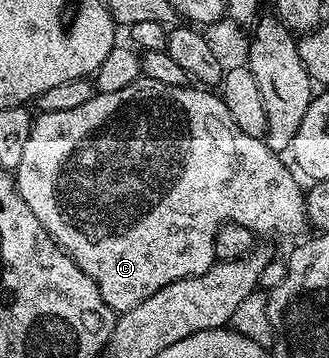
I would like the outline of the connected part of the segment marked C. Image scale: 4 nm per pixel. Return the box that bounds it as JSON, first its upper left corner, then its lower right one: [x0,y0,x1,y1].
[16,77,307,313]

